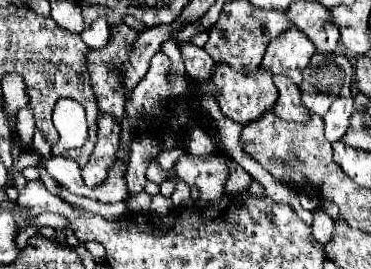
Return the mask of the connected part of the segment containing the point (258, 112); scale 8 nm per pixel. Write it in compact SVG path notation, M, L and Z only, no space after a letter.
M217 64L215 68L215 74L213 74L213 80L219 88L219 108L225 116L233 118L235 122L247 126L251 122L257 122L259 118L263 118L265 112L273 110L275 102L277 102L277 88L271 80L271 74L269 72L263 72L259 70L257 74L253 76L247 76L247 74L241 74L241 72L235 72L231 68L227 68L227 64Z

